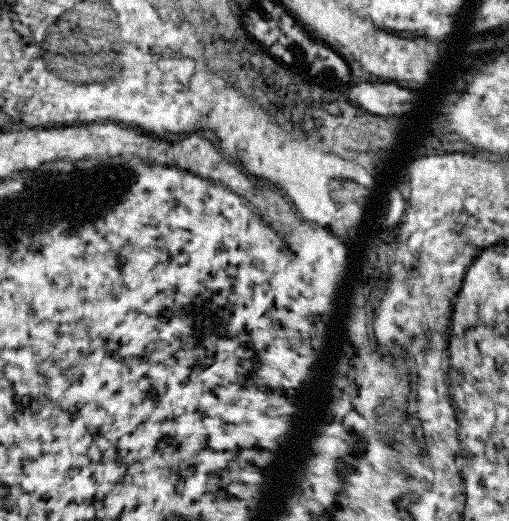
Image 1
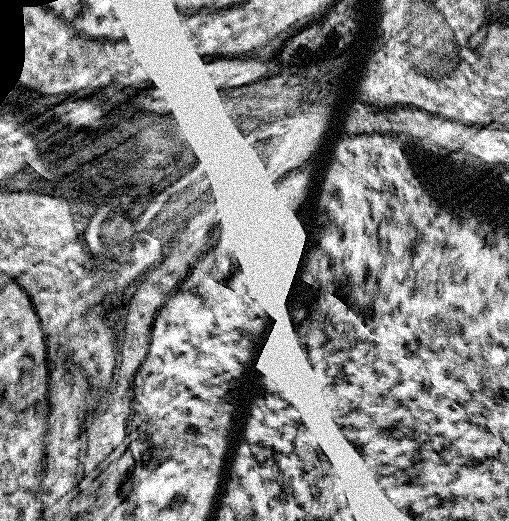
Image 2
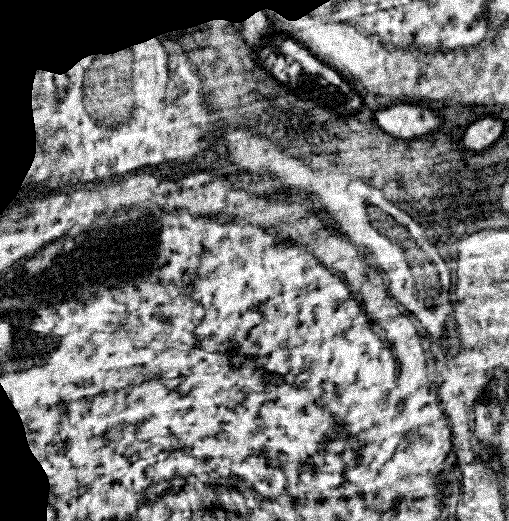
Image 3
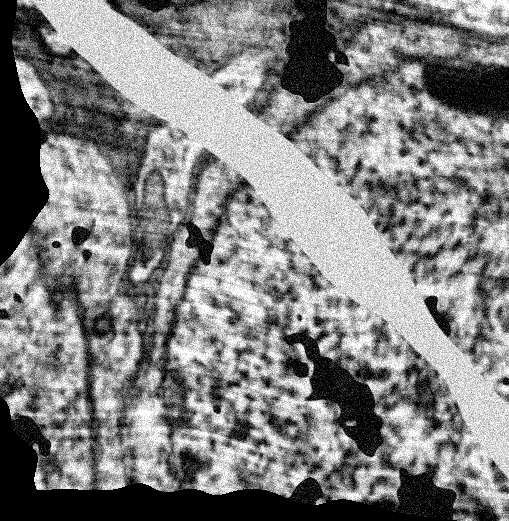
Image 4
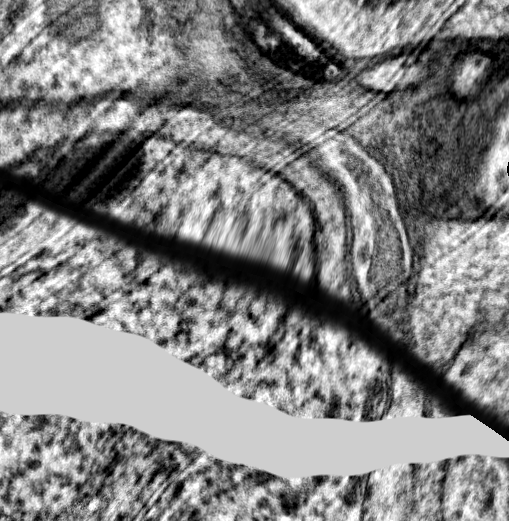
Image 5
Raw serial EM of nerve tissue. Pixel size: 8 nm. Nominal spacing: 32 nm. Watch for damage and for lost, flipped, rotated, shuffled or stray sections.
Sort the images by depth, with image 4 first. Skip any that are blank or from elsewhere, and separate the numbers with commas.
4, 5, 3, 2, 1

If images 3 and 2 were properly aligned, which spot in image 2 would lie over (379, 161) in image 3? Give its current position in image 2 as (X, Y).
(247, 110)

